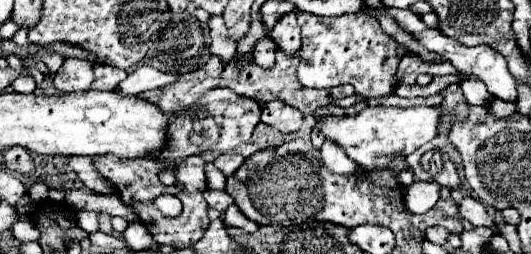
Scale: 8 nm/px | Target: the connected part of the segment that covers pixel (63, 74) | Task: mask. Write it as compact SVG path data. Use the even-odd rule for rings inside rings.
M64 59L64 65L58 69L54 77L54 87L60 93L74 93L74 91L88 91L92 87L94 73L92 63L82 59Z

